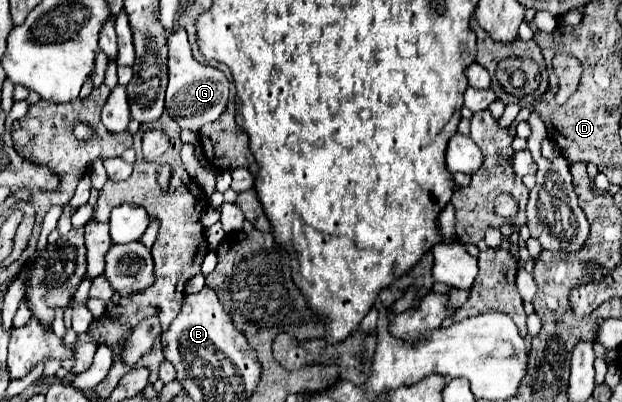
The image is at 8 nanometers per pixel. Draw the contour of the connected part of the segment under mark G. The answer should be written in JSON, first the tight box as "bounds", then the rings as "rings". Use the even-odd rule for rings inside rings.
{"bounds":[165,29,229,131],"rings":[[[177,29],[167,39],[169,47],[169,85],[165,97],[165,113],[169,113],[181,129],[199,131],[205,123],[213,123],[225,111],[227,95],[229,95],[229,81],[223,71],[209,69],[197,63],[191,55],[191,45],[187,41],[187,33]]]}

